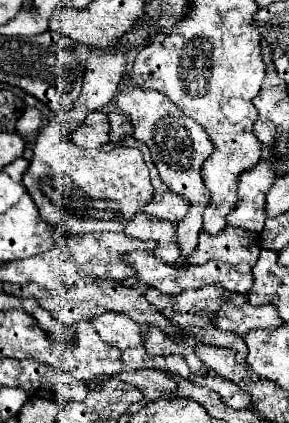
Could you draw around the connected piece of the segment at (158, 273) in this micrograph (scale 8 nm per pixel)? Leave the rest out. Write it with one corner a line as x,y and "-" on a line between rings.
133,251
125,255
125,261
137,269
137,279
143,281
149,287
159,289
161,293
167,295
177,295
185,289
201,289
205,285
225,285
225,289
233,293
249,293
253,285
253,273
251,265
225,265
221,261
209,261
205,265
195,265
195,267
175,267
175,265
165,265
161,259
151,255
149,251

